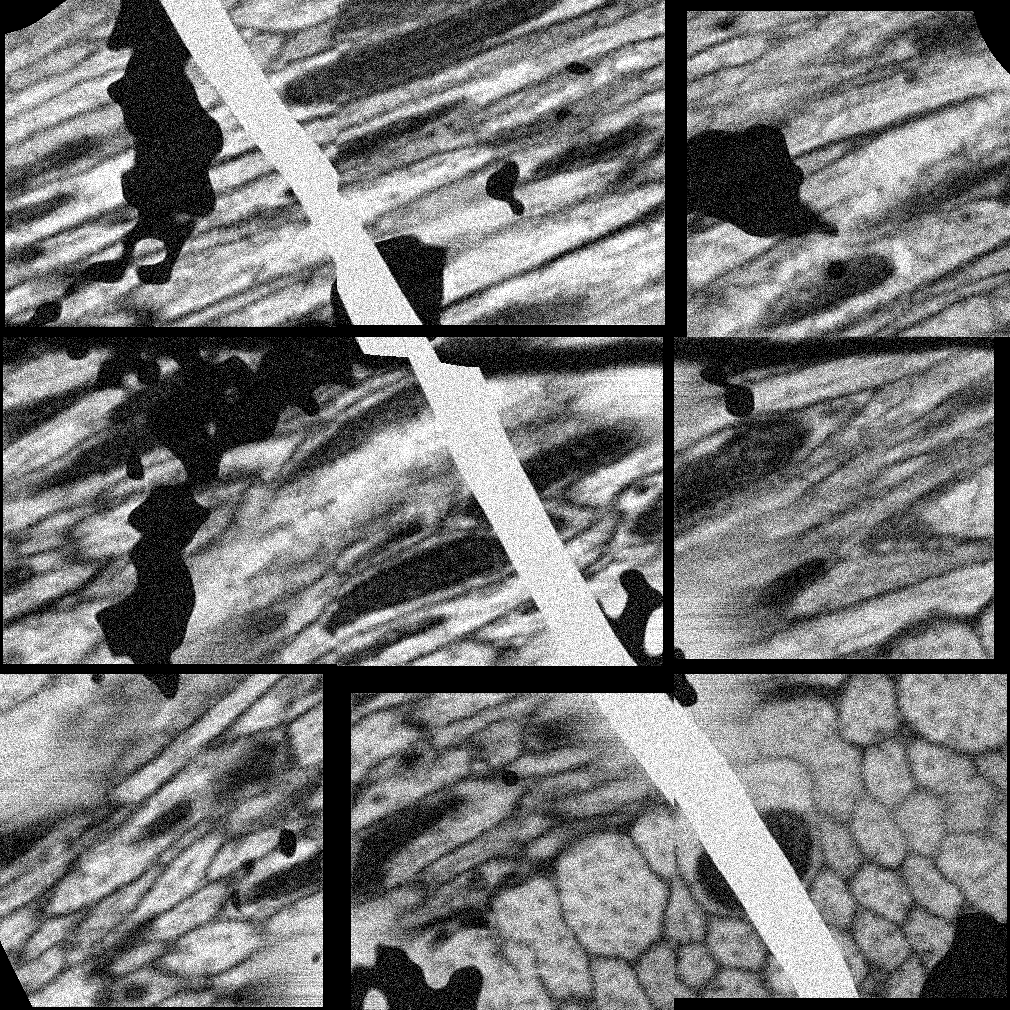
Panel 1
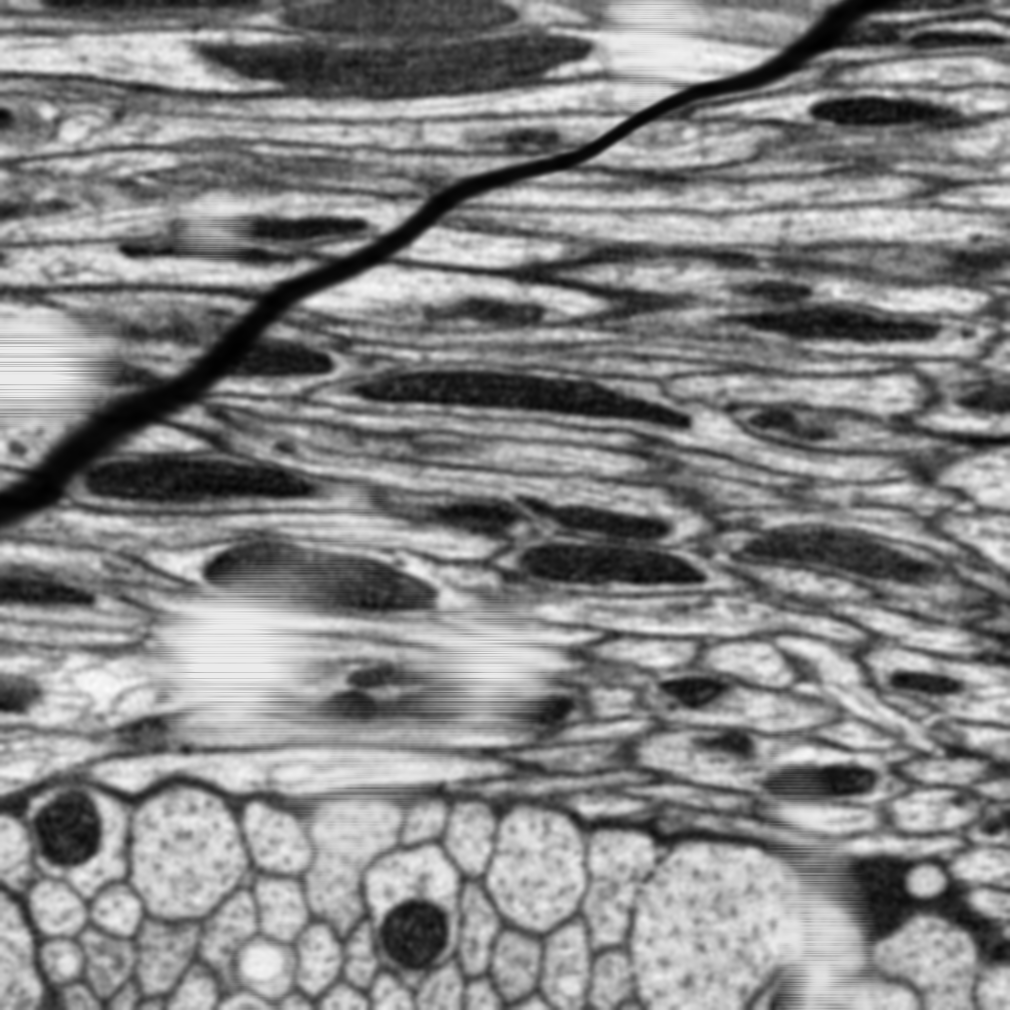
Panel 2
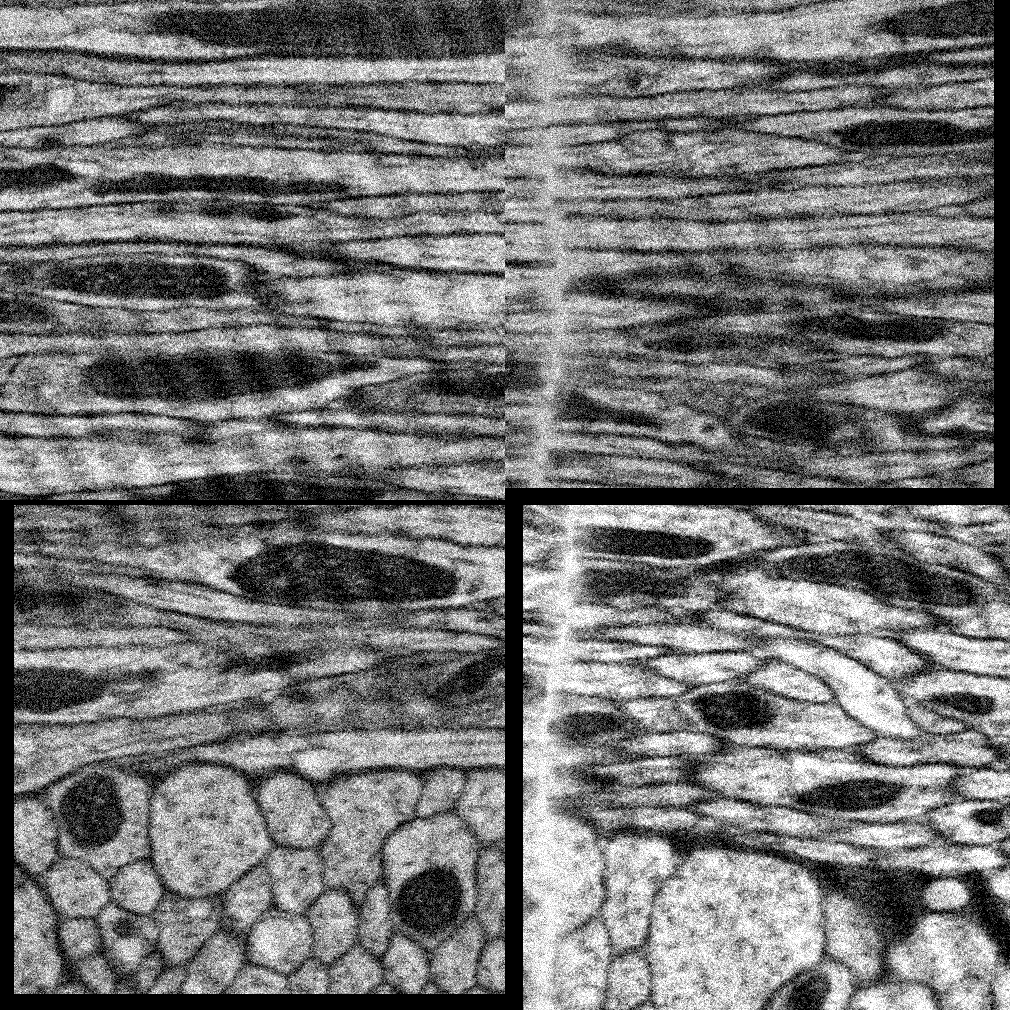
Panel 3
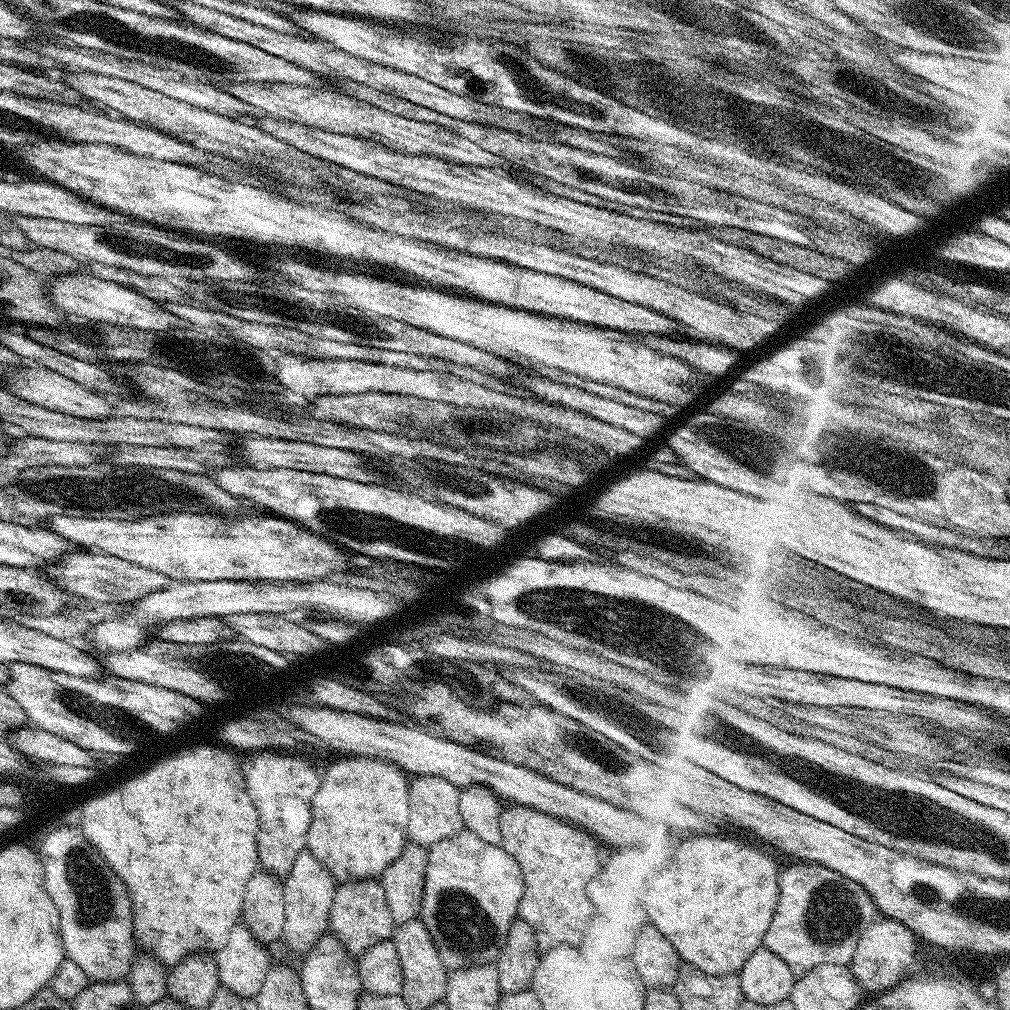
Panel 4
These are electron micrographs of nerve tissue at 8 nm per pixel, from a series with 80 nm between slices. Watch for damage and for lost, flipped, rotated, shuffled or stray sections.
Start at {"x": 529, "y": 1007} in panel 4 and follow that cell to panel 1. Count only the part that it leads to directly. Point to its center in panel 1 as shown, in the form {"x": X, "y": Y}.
{"x": 886, "y": 892}

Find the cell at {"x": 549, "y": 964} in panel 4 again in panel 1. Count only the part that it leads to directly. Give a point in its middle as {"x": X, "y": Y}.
{"x": 872, "y": 825}

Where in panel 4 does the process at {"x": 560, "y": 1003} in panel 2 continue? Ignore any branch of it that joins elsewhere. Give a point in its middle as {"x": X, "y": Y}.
{"x": 310, "y": 890}

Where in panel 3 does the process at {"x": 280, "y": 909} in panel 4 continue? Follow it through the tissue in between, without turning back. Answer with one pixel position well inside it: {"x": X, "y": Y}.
{"x": 628, "y": 975}

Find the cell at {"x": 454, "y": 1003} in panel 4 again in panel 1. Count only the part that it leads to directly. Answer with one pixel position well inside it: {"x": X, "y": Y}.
{"x": 831, "y": 899}

